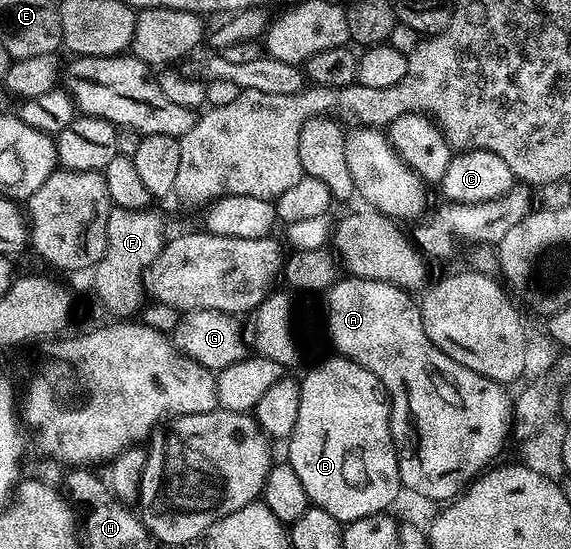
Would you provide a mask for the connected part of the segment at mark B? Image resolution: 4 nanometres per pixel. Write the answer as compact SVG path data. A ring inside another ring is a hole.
M334 355L332 359L323 361L318 368L300 377L299 419L295 421L295 430L287 441L287 462L295 474L299 474L299 482L303 482L303 490L307 490L312 507L327 510L331 518L348 522L389 510L393 499L403 492L403 485L397 447L393 444L393 435L389 429L390 401L381 387L380 378L343 356Z

